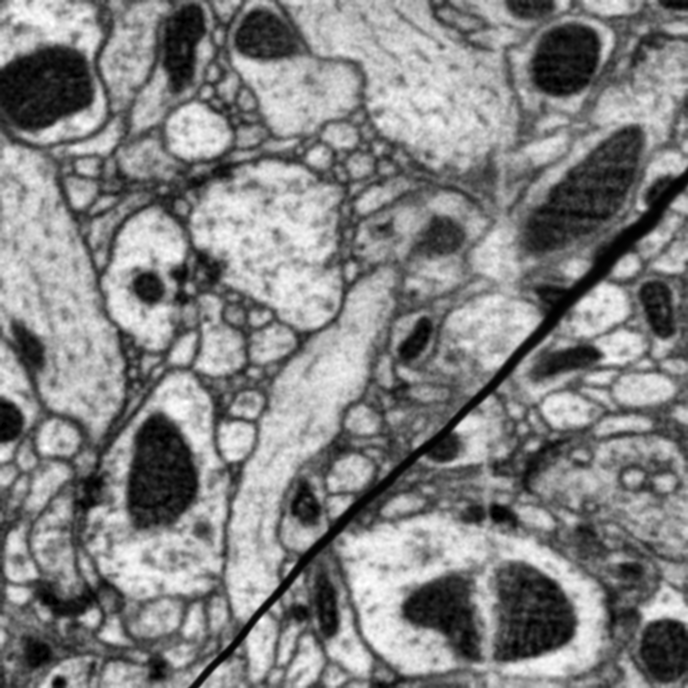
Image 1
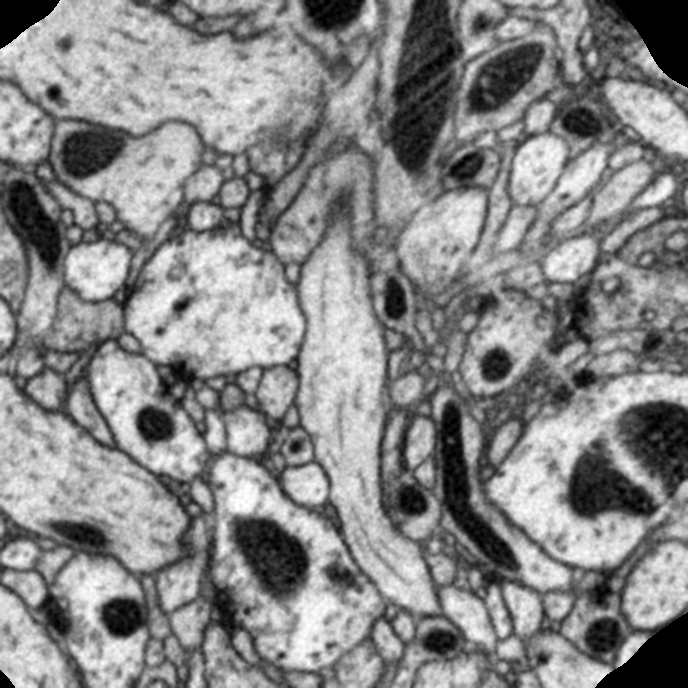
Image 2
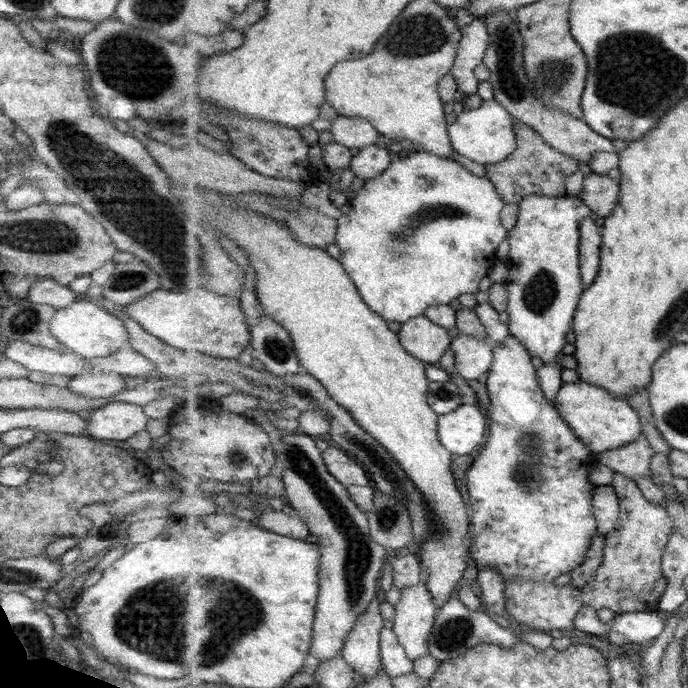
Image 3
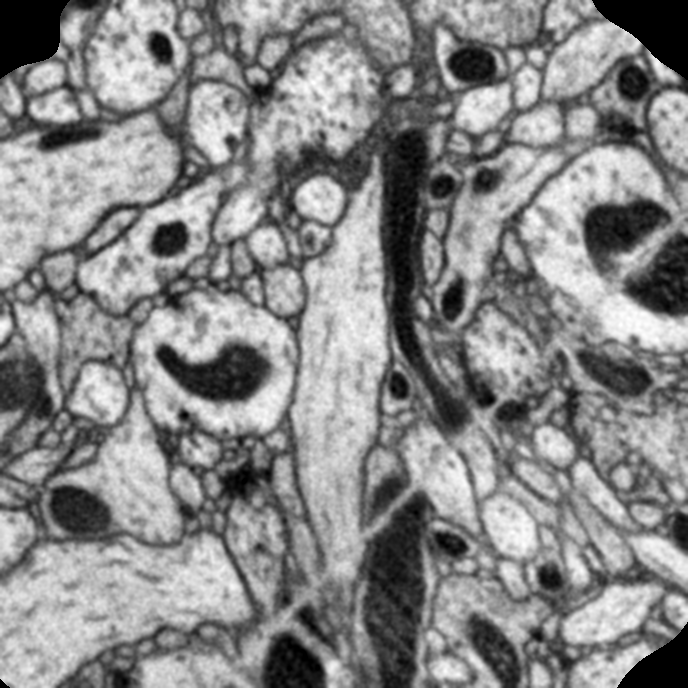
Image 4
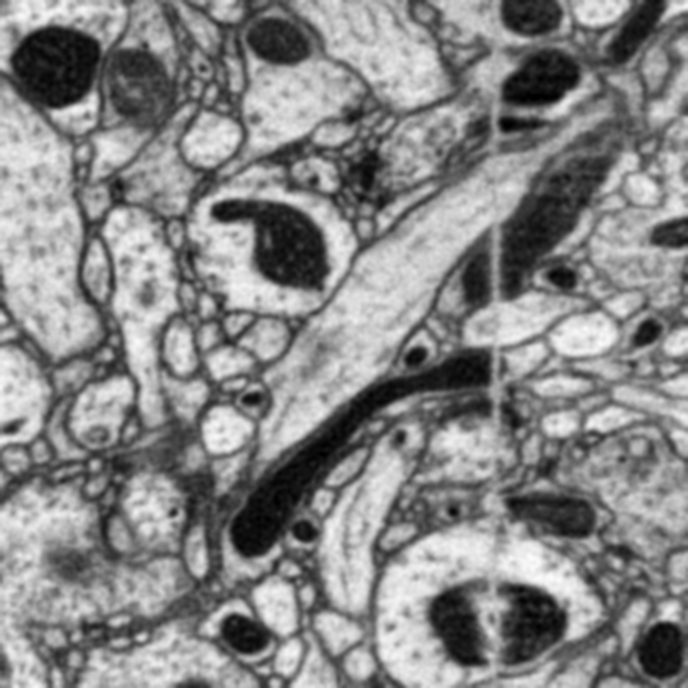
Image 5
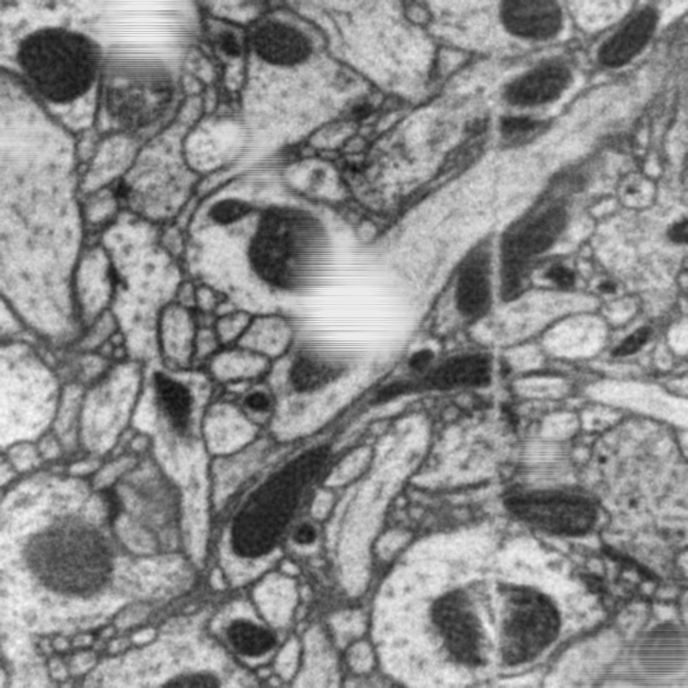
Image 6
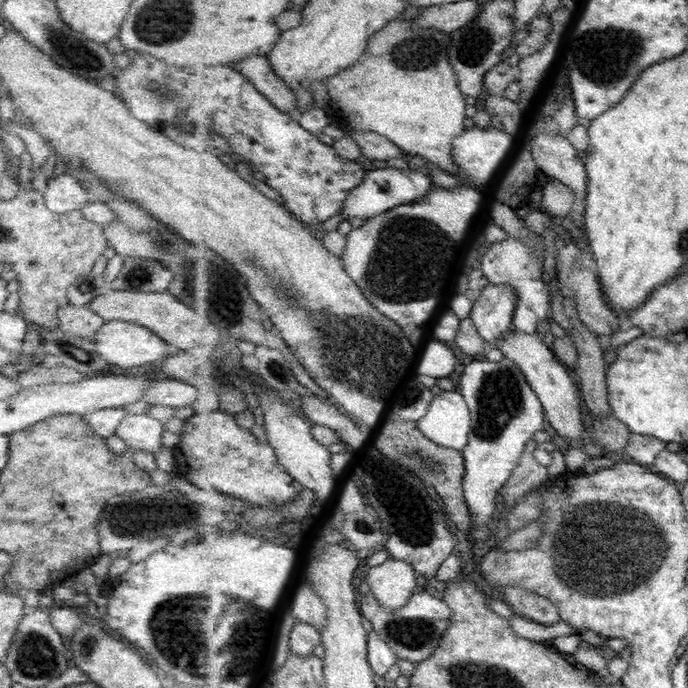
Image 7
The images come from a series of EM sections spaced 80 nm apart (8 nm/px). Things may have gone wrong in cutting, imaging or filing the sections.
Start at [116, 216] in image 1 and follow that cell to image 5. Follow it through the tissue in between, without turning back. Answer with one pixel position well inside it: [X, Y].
[95, 265]

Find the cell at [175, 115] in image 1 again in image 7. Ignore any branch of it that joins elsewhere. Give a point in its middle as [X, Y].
[490, 156]

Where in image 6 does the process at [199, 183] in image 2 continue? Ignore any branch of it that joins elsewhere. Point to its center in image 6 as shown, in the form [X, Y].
[331, 137]

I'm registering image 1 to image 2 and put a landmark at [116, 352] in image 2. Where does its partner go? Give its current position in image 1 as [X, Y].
[165, 211]

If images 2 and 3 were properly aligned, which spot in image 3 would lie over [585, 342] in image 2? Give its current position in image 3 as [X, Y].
[154, 493]

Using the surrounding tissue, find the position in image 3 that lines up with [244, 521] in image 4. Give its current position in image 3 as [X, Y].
[288, 149]

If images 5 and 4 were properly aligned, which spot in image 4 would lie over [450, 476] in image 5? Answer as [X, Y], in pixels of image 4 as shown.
[511, 326]

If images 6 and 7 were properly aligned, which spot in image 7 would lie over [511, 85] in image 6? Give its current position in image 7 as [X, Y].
[184, 89]

